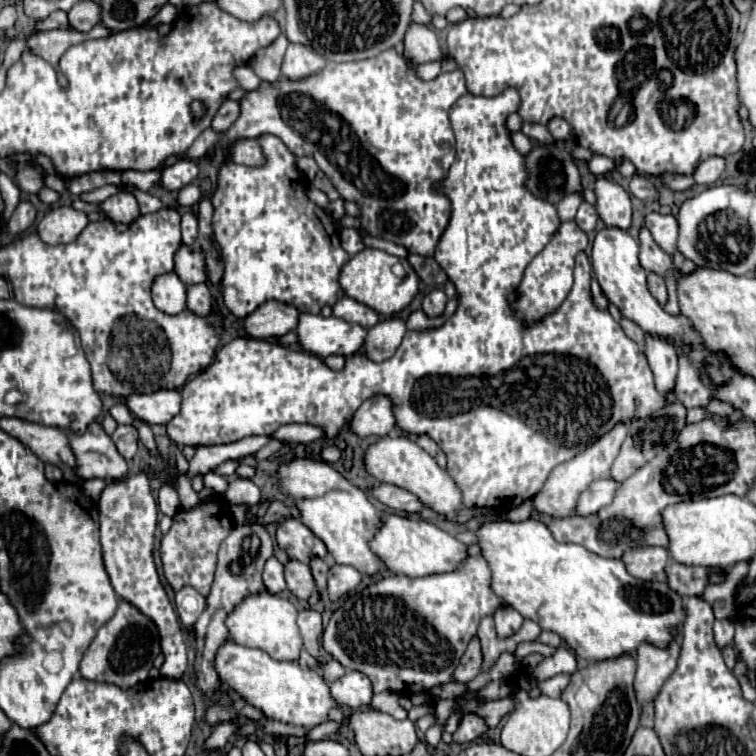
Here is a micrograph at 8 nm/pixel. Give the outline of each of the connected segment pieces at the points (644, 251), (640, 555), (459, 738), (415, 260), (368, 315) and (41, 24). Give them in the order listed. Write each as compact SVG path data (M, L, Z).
M646 228L640 230L640 264L646 272L654 272L658 276L666 276L668 270L674 272L676 280L682 278L684 274L680 272L680 268L672 262L670 256L666 256L666 252L662 252L658 248L658 244L652 240L650 232Z
M630 548L626 556L622 556L626 570L640 580L666 580L666 566L670 564L670 554L666 548Z
M466 712L466 714L462 714L460 726L452 734L452 738L456 744L466 744L476 738L482 738L486 732L488 732L488 724L484 722L484 718L476 712Z
M408 254L410 266L416 270L420 280L430 286L442 286L446 282L446 272L442 272L440 264L434 258L418 256L418 254Z
M342 296L342 298L332 306L332 314L338 316L338 318L344 318L346 322L362 324L364 328L372 328L372 326L378 324L378 320L380 320L378 314L376 314L372 308L356 302L356 300L348 298L348 296Z
M56 10L48 18L36 20L36 24L34 24L34 32L46 32L46 30L54 30L54 28L70 28L66 12Z

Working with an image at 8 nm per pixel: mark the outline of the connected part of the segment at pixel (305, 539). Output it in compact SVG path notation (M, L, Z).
M286 518L276 530L278 546L294 560L310 562L314 558L314 532L298 518Z

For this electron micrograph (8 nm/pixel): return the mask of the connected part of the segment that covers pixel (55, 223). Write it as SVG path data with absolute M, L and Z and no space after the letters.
M58 206L40 220L38 236L46 244L68 244L78 238L86 224L88 218L84 212L78 212L72 206Z

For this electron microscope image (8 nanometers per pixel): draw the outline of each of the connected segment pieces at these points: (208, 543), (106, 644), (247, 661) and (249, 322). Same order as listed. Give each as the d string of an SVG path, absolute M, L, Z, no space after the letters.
M214 498L214 500L200 502L192 510L182 508L172 518L174 524L170 532L162 538L160 556L162 556L164 576L174 590L180 590L182 586L188 584L194 586L202 596L208 596L214 578L214 568L216 568L216 552L220 548L220 542L232 530L232 516L228 508L230 506L222 498Z
M120 600L116 614L98 630L96 638L84 652L80 674L92 682L108 682L120 688L132 688L148 678L152 662L160 652L160 634L154 620L150 620L130 602Z
M226 642L216 656L216 668L230 688L234 688L248 704L260 708L266 718L278 720L292 726L314 728L328 722L328 714L338 702L330 694L328 682L310 668L298 666L298 662L278 662L266 652L256 648L246 648L236 642Z
M270 300L244 320L244 328L252 338L280 338L298 326L298 318L298 308L278 300Z

